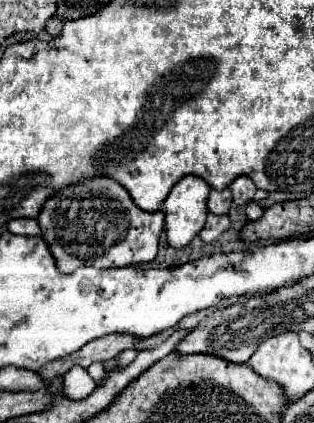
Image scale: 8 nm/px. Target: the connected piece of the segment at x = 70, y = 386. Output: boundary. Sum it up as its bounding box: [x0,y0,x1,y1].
[64,366,94,400]

